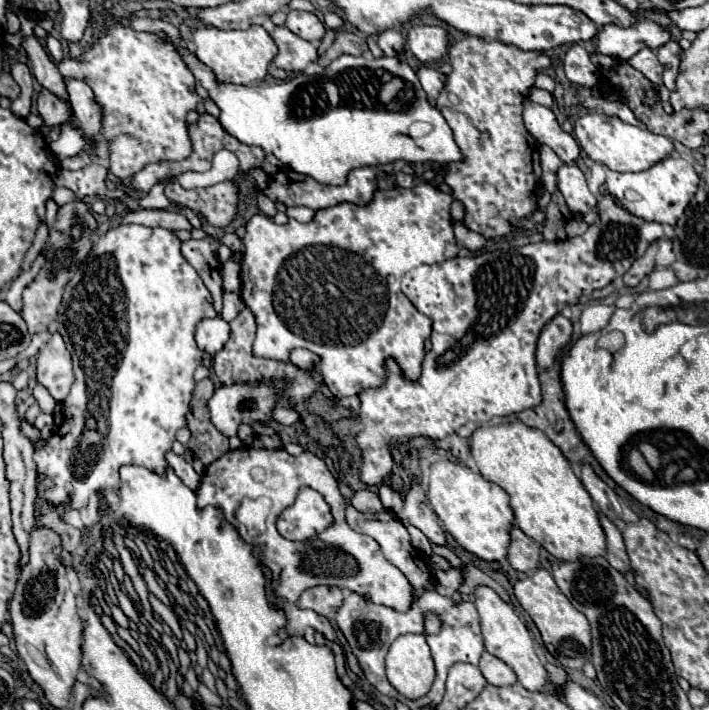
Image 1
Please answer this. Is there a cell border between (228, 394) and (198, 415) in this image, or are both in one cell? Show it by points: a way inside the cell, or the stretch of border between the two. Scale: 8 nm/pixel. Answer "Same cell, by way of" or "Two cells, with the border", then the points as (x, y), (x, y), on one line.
Two cells, with the border (217, 385), (214, 394), (209, 398), (207, 404), (209, 416), (211, 416), (212, 423), (216, 426), (216, 429), (229, 438)

